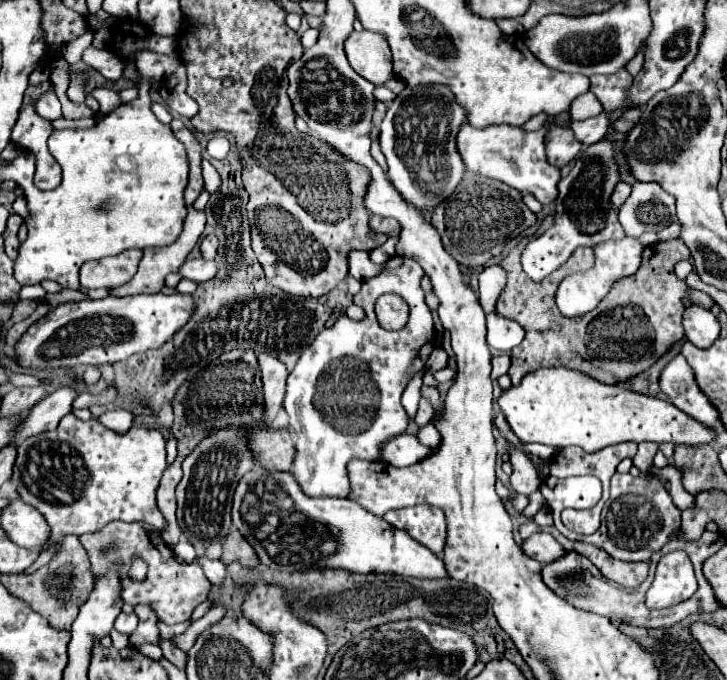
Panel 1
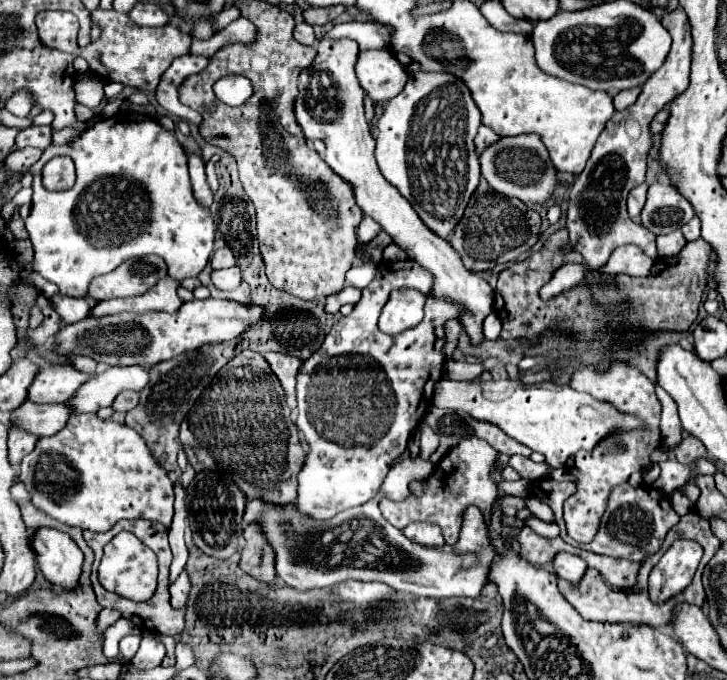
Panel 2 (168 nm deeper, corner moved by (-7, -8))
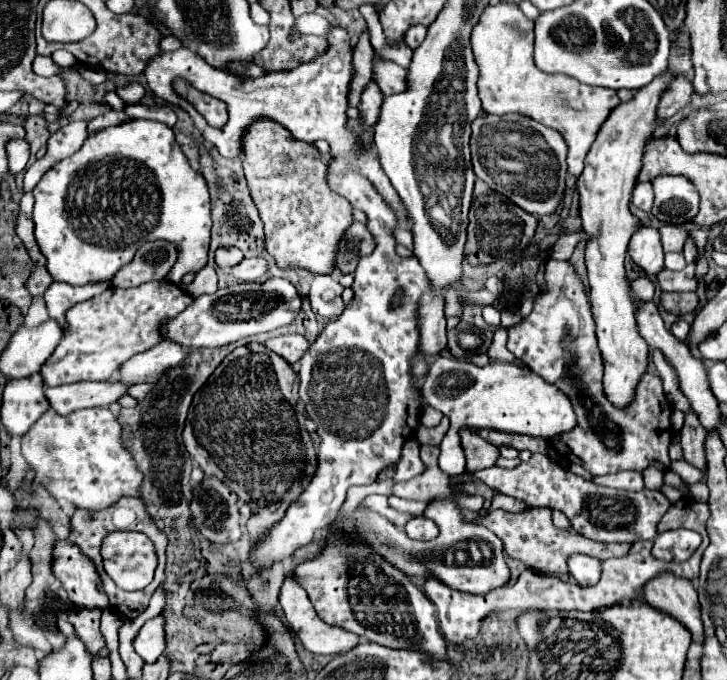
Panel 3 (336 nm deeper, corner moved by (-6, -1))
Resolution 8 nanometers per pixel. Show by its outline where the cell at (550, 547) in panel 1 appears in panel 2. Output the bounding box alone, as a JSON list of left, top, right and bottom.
[553,553,587,583]

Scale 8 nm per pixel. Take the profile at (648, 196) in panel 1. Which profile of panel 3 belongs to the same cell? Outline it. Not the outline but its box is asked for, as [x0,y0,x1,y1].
[652,176,698,224]

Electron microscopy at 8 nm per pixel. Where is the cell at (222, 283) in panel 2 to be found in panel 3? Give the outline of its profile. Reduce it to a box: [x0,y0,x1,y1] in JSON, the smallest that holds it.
[232,258,268,280]

